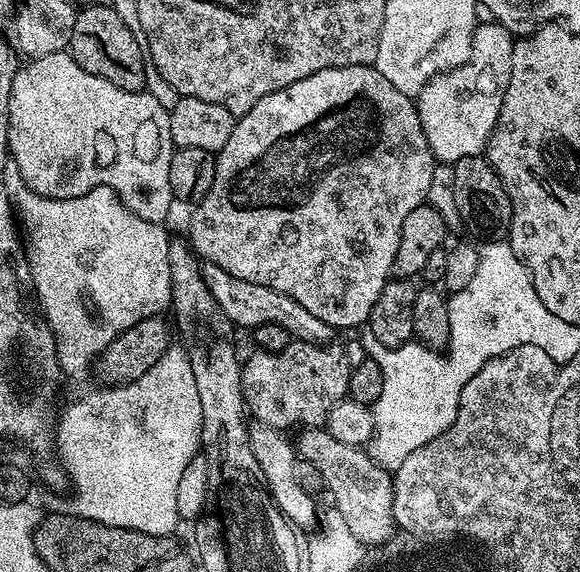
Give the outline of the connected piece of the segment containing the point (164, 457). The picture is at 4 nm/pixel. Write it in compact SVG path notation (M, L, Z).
M156 367L145 371L140 376L134 378L130 383L120 383L118 385L112 385L110 387L99 387L103 389L91 389L88 393L83 393L80 397L75 397L67 406L62 406L61 412L57 417L57 424L53 430L53 449L54 452L59 452L57 457L58 464L63 466L63 470L67 473L67 479L70 488L75 488L75 498L72 499L71 505L69 505L70 512L74 513L76 517L84 517L90 521L96 521L102 525L108 525L109 527L125 527L126 529L132 529L133 531L141 531L145 535L153 535L154 537L171 537L174 534L174 529L181 525L181 518L177 511L177 479L181 479L181 471L185 471L185 467L189 463L189 459L193 459L200 452L201 438L203 435L203 416L201 415L201 399L197 399L197 383L193 383L193 371L189 367L183 367L183 370L179 369L163 369L164 367Z

